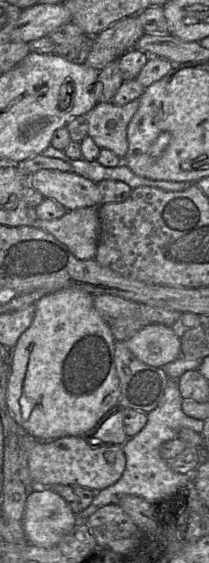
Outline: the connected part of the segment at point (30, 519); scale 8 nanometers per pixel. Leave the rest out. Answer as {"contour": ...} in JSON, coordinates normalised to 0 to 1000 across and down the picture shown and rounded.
{"contour":[[[163,861],[139,872],[110,915],[110,938],[139,964],[244,972],[364,931],[368,917],[258,870]]]}

